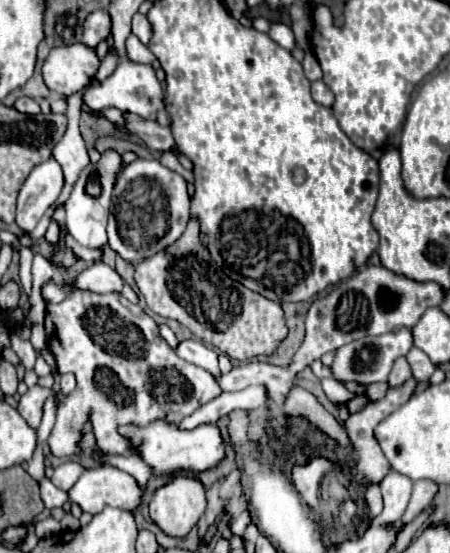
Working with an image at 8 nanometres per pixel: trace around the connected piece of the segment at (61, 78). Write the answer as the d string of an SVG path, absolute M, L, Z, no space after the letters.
M71 44L53 48L43 64L43 78L49 90L69 96L77 90L87 88L93 82L93 74L99 68L95 50L85 44Z

